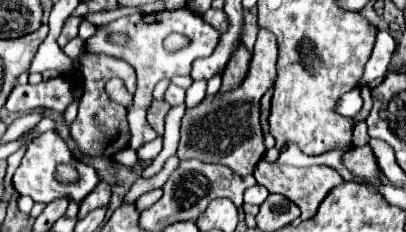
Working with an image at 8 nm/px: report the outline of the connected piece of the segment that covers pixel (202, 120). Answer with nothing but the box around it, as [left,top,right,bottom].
[177,27,277,175]

